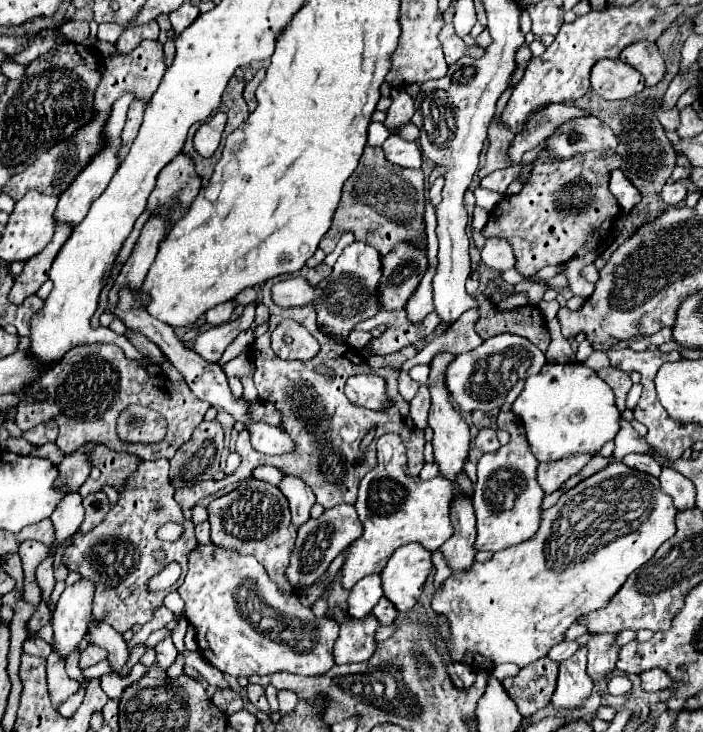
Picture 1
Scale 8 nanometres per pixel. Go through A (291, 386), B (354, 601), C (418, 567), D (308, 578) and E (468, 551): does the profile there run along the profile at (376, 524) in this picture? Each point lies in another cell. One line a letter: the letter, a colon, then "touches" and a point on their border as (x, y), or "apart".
A: touches (404, 447)
B: touches (362, 578)
C: touches (405, 545)
D: touches (360, 523)
E: touches (451, 522)

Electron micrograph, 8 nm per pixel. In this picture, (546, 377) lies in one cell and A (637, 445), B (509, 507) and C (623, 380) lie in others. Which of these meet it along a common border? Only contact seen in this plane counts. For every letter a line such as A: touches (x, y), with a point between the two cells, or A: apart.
A: touches (619, 427)
B: touches (527, 442)
C: touches (610, 389)

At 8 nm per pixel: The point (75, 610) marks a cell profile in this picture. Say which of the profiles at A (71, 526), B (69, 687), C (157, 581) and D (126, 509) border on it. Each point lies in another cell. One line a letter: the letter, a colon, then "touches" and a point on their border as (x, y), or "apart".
A: apart
B: touches (59, 654)
C: apart
D: touches (94, 594)

